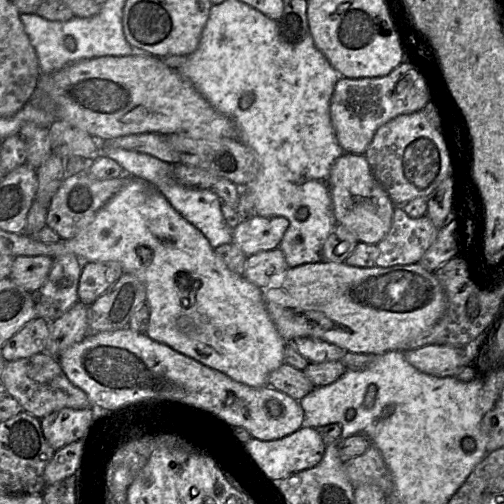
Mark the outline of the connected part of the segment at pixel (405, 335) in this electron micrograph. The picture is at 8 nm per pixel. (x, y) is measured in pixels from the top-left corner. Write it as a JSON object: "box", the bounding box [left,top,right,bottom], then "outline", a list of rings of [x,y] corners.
{"box":[263,261,446,355],"outline":[[[345,261],[306,263],[289,267],[278,281],[263,290],[269,315],[284,340],[311,337],[353,353],[377,355],[392,350],[407,351],[408,345],[429,330],[446,309],[440,282],[419,263],[391,267],[358,267]]]}

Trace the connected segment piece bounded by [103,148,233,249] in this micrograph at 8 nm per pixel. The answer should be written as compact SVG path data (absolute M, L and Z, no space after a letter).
M108 148L103 152L116 161L124 169L124 173L143 179L163 194L184 219L204 234L214 249L232 242L233 228L227 225L222 214L222 201L215 192L209 189L191 188L180 184L175 178L173 164L151 155L122 148Z

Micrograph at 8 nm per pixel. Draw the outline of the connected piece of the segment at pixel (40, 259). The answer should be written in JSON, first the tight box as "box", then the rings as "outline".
{"box":[9,256,54,294],"outline":[[[18,256],[14,258],[9,278],[33,294],[46,282],[54,259],[49,256]]]}

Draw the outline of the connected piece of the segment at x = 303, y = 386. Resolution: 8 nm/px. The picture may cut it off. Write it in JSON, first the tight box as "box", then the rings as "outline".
{"box":[267,363,314,400],"outline":[[[286,363],[270,373],[267,385],[295,400],[300,400],[314,388],[302,370],[298,370]]]}

